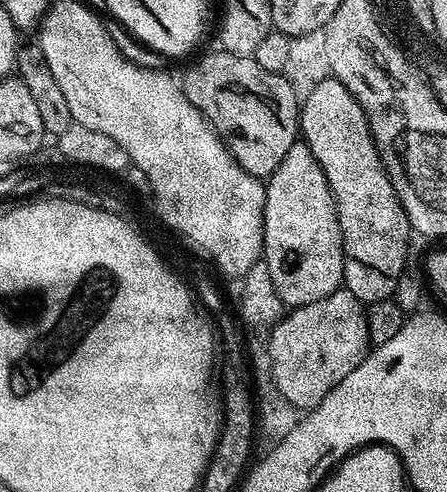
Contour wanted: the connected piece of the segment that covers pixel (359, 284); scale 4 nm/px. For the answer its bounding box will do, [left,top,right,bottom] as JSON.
[299,77,411,305]

